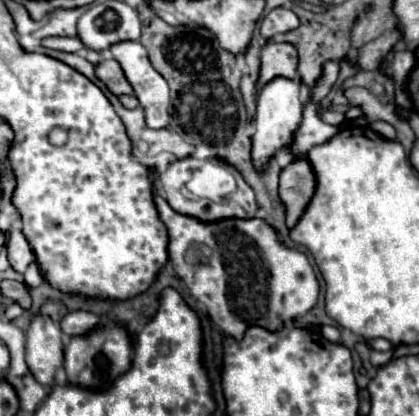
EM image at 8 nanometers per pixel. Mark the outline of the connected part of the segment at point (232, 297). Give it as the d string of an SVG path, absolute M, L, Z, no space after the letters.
M155 171L149 177L159 217L169 233L169 259L175 273L183 279L191 295L207 307L213 323L227 335L241 339L253 325L279 331L285 321L303 317L315 307L319 281L307 255L283 245L269 223L259 217L201 223L173 211L159 195Z

